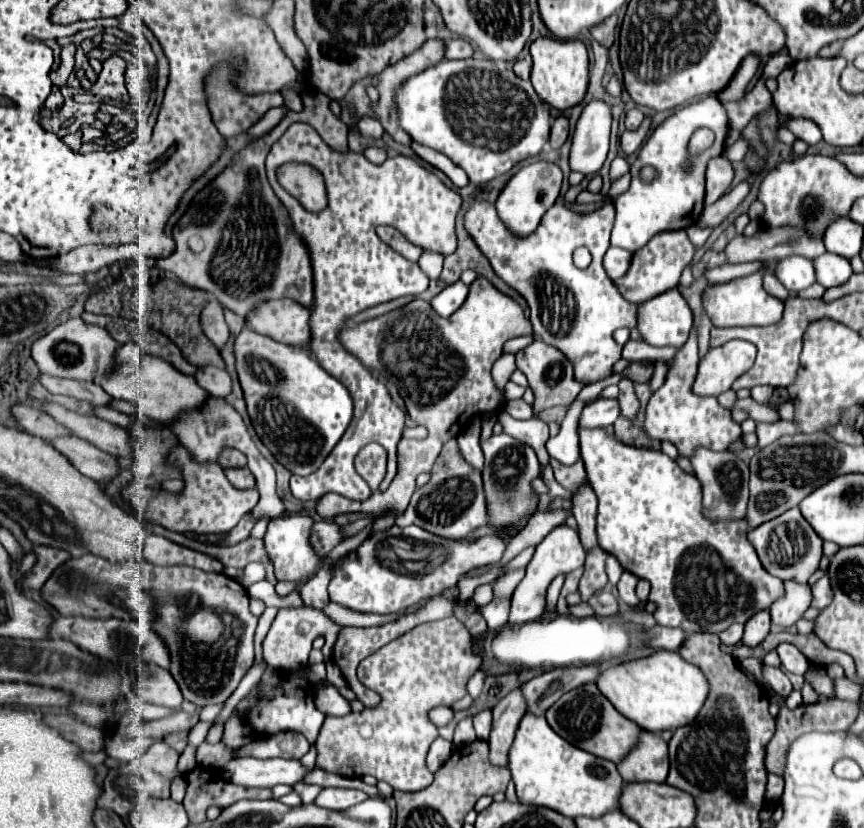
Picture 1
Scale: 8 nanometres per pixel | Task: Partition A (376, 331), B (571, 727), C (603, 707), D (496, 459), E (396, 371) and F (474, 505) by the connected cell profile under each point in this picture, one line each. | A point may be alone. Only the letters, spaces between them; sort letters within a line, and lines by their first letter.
A E
B C
D
F

